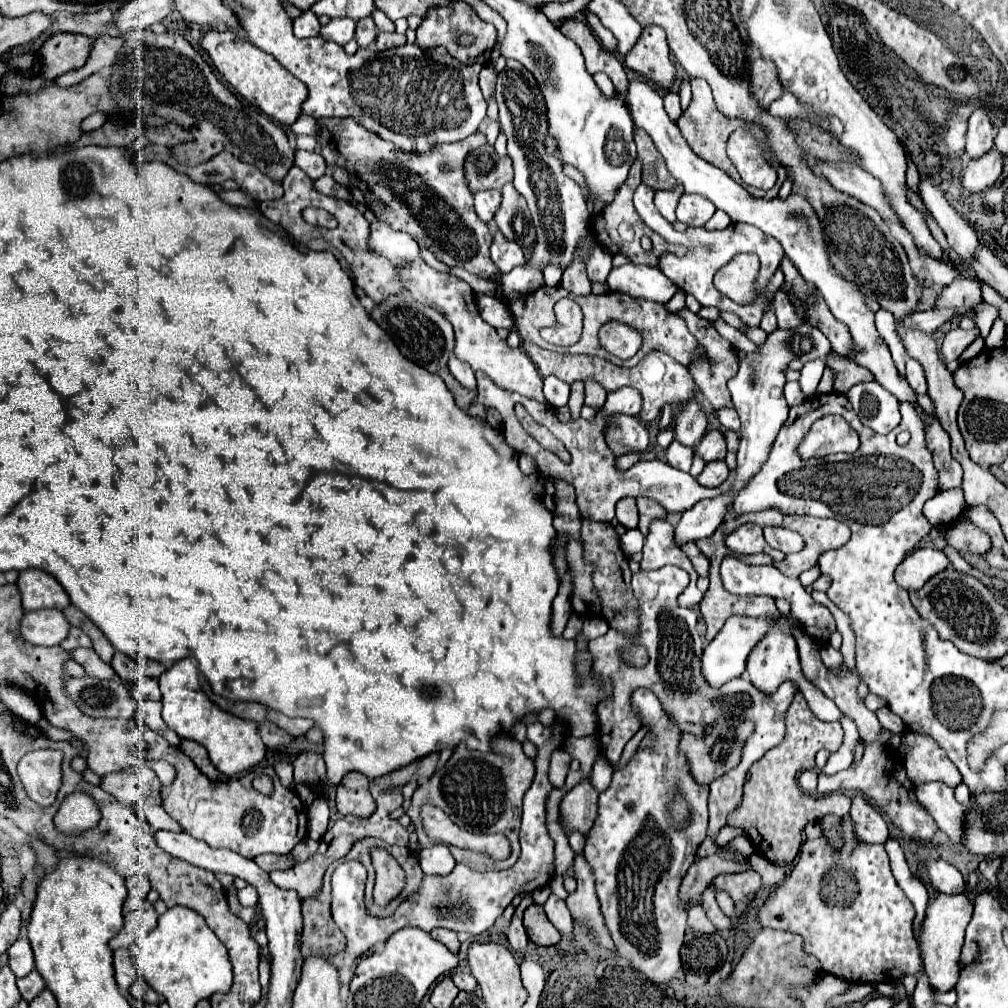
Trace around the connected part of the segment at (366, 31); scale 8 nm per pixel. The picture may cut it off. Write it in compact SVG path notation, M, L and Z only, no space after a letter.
M371 16L357 22L355 40L357 40L359 48L367 48L371 42L375 42L375 36L377 36L377 30L375 30L375 24L373 24L373 18Z

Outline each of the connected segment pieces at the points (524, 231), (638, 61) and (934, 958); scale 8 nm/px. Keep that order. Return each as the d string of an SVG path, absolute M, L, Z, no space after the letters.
M511 182L501 188L501 206L495 212L495 224L505 234L505 238L519 242L523 248L533 246L535 230L531 222L531 212L525 198L513 188Z
M659 26L643 28L637 46L625 56L625 66L639 72L655 86L661 86L661 90L671 90L677 70L669 60L665 30Z
M937 894L933 902L927 906L927 916L923 922L923 932L921 932L921 952L923 952L923 964L925 964L925 974L929 976L931 988L935 992L949 992L955 988L957 978L959 978L959 954L963 946L963 936L965 928L971 920L973 914L973 902L965 894Z

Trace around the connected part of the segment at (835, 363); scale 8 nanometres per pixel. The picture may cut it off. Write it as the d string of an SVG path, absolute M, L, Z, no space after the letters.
M829 354L825 364L835 372L835 392L841 392L845 394L853 384L859 384L859 382L869 382L873 380L873 376L861 368L859 364L851 362L851 360L845 360L841 358L839 354Z

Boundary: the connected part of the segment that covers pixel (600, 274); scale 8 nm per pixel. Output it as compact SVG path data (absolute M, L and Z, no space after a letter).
M595 242L593 248L591 248L591 254L589 254L589 260L585 262L589 280L603 284L607 280L607 276L609 276L611 260L613 260L613 256L611 254L605 254L605 250Z

